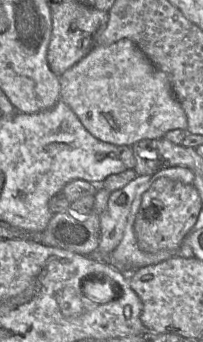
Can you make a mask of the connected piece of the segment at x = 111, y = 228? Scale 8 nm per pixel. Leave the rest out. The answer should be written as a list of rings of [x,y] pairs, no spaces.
[[[138,175],[125,187],[111,193],[107,208],[101,214],[101,217],[105,218],[105,231],[101,233],[100,226],[100,241],[97,248],[101,255],[110,255],[120,244],[136,189],[150,178],[149,175]]]

